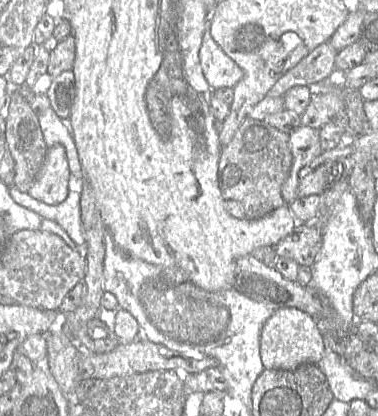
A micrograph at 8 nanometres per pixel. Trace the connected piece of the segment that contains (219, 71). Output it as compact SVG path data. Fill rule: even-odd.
M209 23L203 35L199 60L212 90L233 88L243 77L243 70L220 48L210 34Z

